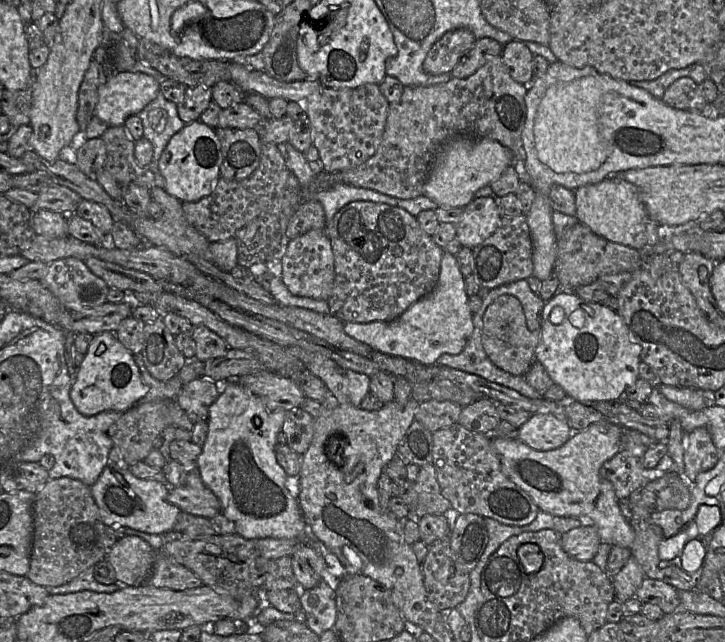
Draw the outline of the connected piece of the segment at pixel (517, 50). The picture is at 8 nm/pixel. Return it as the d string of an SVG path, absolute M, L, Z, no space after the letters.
M512 40L503 45L501 58L511 77L524 85L534 79L534 53L519 40Z

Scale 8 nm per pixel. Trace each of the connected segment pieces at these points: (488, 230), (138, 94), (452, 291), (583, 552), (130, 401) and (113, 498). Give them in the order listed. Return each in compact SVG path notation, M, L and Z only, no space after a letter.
M493 196L475 197L463 208L456 236L463 247L474 248L490 237L497 229L501 214Z
M139 71L114 73L98 89L95 115L109 126L124 126L126 119L138 115L160 92L160 81L152 75Z
M445 251L438 283L430 293L414 302L394 320L344 323L344 331L377 352L424 365L436 364L443 354L459 354L474 330L464 280L455 256Z
M589 521L562 535L563 549L578 561L592 561L601 542L597 528Z
M104 331L96 334L87 354L78 368L70 390L75 408L85 416L94 416L105 411L124 413L132 409L150 390L141 377L134 355L117 339L116 334Z
M111 464L91 487L102 522L110 527L119 525L148 534L164 535L176 524L181 510L168 500L169 488L154 480L135 477L128 467Z

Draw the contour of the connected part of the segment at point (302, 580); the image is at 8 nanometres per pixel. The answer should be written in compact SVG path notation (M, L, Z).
M302 544L291 555L291 560L299 588L309 590L324 580L335 590L339 579L329 574L323 556L315 549Z

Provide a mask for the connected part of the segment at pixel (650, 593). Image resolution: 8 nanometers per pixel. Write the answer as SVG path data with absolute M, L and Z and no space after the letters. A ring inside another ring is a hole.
M646 577L637 589L635 596L641 603L658 605L665 615L681 608L678 591L661 580Z

